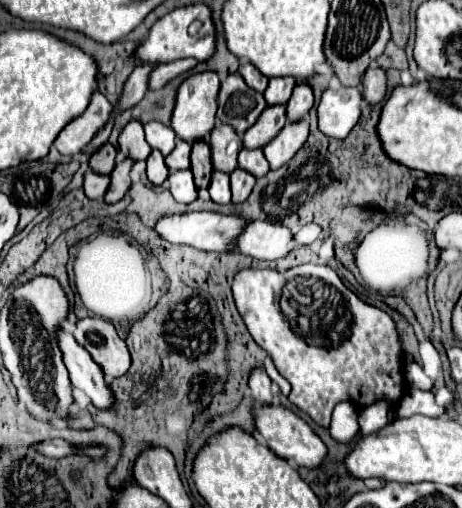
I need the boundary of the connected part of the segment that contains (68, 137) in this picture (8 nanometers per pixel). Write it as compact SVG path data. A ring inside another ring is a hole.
M94 93L92 97L94 99L90 99L88 109L80 117L76 117L72 123L68 123L60 131L58 139L54 141L54 147L62 155L76 155L80 151L84 151L84 147L108 123L114 107L106 101L106 97L102 93Z

